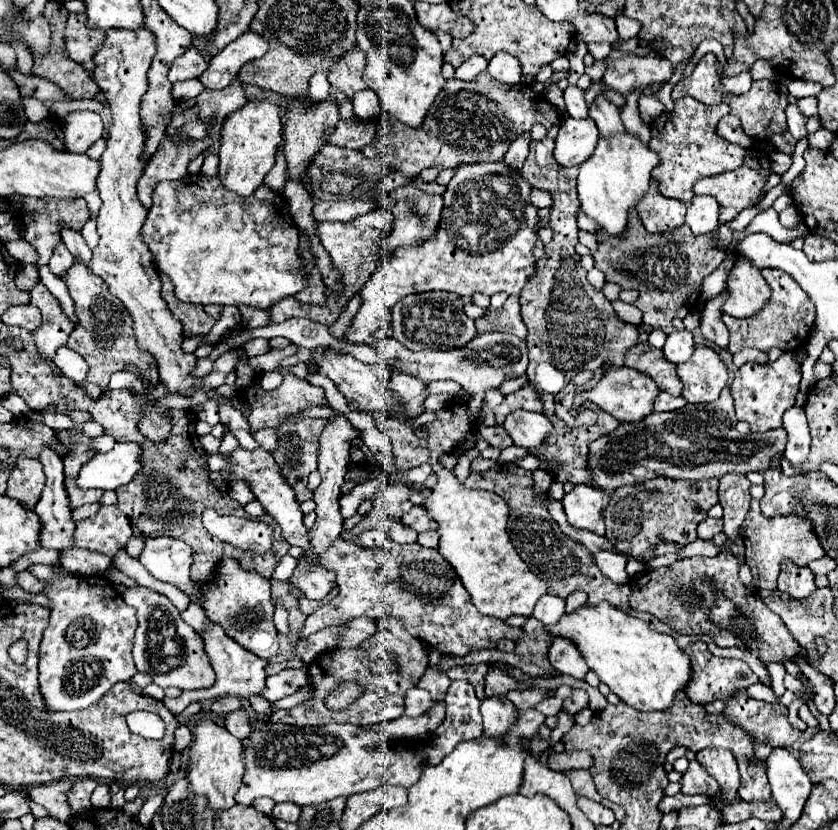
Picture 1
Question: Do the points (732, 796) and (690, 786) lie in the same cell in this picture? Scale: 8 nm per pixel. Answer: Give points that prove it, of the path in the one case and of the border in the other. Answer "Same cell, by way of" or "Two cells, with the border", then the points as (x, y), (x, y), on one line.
Two cells, with the border (696, 759), (699, 764), (703, 765), (703, 768), (707, 769), (711, 776), (715, 777), (720, 786), (719, 795), (714, 801)

